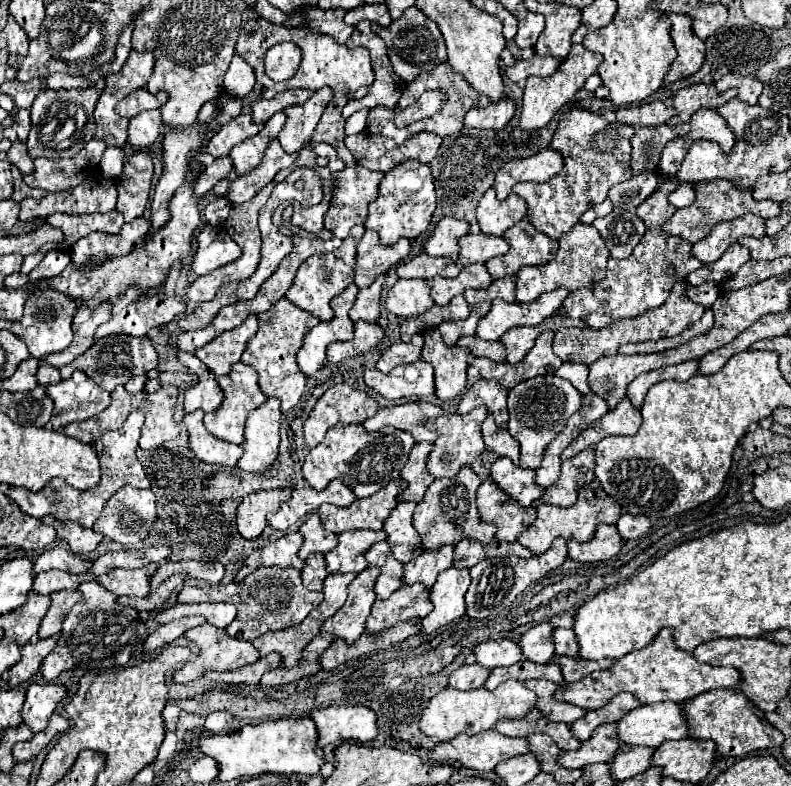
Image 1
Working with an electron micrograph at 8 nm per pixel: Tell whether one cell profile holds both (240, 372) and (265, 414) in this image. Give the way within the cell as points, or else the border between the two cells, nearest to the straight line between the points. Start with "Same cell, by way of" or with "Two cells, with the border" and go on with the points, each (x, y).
Two cells, with the border (240, 444), (243, 441), (247, 416), (269, 398)

